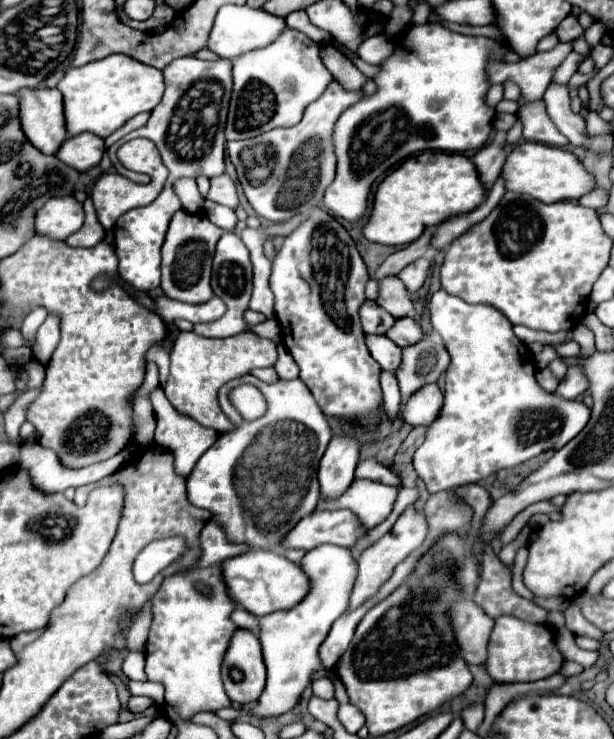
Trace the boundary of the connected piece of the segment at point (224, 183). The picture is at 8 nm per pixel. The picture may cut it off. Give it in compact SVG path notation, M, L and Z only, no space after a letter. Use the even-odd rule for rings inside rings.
M223 173L219 177L213 177L211 179L211 191L209 191L207 199L215 201L219 205L225 205L225 207L235 211L237 205L239 205L239 199L237 199L237 191L235 191L233 179L227 173Z

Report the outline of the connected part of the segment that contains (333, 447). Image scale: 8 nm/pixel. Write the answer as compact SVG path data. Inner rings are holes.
M335 437L321 463L319 463L319 485L321 499L333 501L341 497L353 483L353 471L359 461L357 441L351 437Z

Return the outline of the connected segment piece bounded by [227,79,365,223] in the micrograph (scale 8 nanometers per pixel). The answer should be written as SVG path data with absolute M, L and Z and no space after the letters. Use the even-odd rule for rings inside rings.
M331 81L327 91L307 105L303 119L293 127L279 127L259 137L245 141L229 141L227 153L237 169L245 197L255 213L267 221L281 223L297 213L311 213L321 205L325 189L335 179L335 151L331 133L335 121L355 101L361 101L363 91L347 91L339 81Z

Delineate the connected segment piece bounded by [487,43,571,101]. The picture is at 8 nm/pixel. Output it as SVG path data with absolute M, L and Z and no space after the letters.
M559 43L547 53L535 53L519 63L487 63L487 81L489 85L503 83L507 79L515 81L521 87L521 93L527 101L541 99L547 85L553 79L555 69L563 63L563 59L571 53L571 43Z

